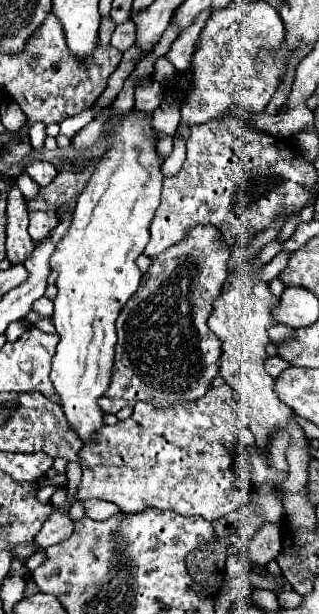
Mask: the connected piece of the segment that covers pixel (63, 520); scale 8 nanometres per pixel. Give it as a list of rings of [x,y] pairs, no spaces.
[[[55,508],[53,516],[43,524],[43,528],[37,536],[37,544],[41,548],[47,548],[47,546],[67,540],[71,534],[73,534],[73,520],[69,516],[63,516],[63,512],[59,512]]]

